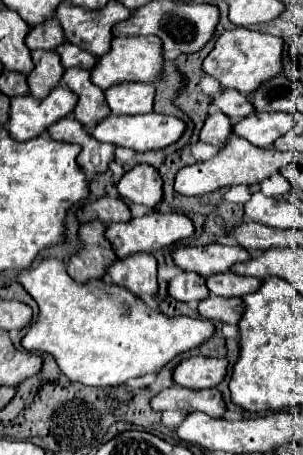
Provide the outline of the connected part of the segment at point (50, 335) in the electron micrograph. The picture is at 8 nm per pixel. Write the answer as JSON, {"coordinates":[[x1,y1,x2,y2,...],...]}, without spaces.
{"coordinates":[[47,258,37,268,23,270,17,276,17,280,39,304,39,318,35,324,31,324,31,328,23,336,21,346,27,352,51,354,57,366,61,368,61,372,69,380,81,382,85,386,119,386,143,374,157,374,177,354,199,346,215,332,209,320,189,318,189,316,167,316,159,310,151,310,131,290,123,286,115,286,113,282,107,282,103,278,95,278,85,284,79,284,67,274,65,262,59,258]]}

